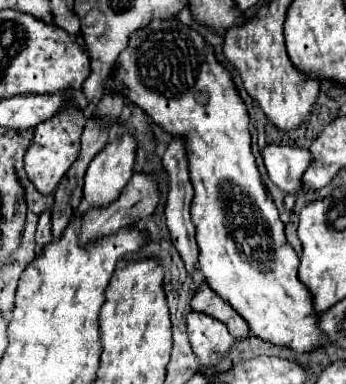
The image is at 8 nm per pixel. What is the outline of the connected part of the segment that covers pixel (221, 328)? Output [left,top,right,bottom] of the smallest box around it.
[187,311,235,367]

